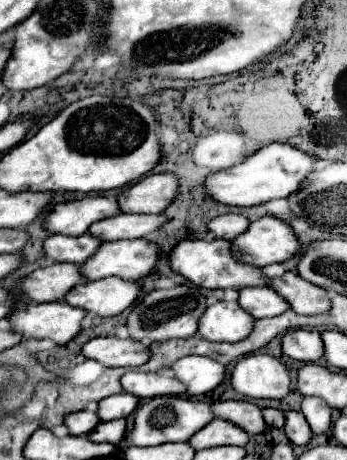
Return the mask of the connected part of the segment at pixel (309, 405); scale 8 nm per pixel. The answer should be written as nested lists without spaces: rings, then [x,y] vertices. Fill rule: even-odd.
[[[315,396],[303,398],[301,412],[305,414],[313,434],[329,432],[329,426],[331,426],[331,408],[327,406],[327,402],[323,398],[315,398]]]

